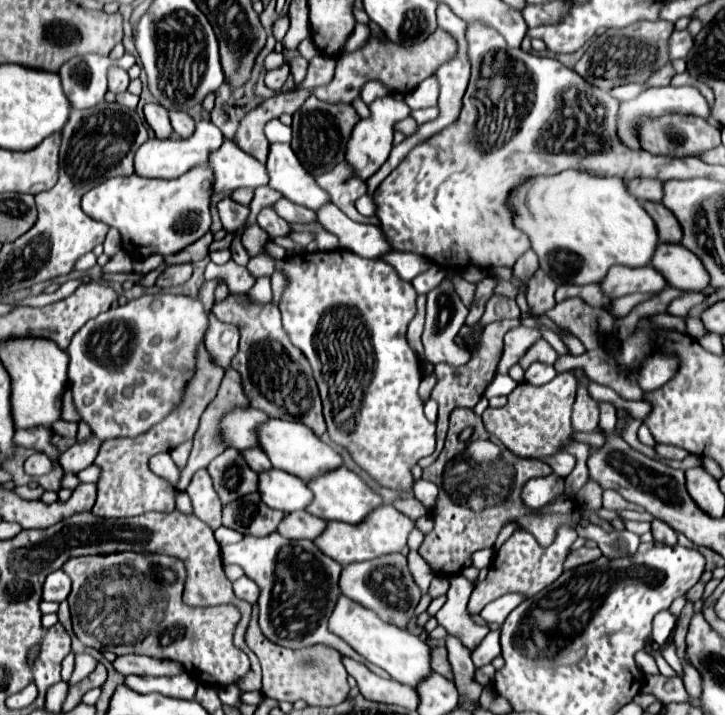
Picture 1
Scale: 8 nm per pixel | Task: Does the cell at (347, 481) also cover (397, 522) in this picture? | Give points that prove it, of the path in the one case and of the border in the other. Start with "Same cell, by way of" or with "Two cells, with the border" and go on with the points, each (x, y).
Two cells, with the border (328, 521), (361, 524), (369, 519), (370, 514), (376, 508), (381, 508), (382, 506)

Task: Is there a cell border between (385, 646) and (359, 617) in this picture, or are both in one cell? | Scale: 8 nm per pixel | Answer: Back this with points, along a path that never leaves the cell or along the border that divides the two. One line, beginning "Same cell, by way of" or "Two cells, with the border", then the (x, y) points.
Same cell, by way of (370, 634)

